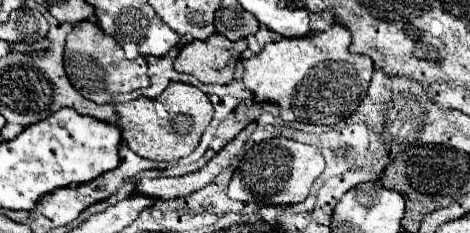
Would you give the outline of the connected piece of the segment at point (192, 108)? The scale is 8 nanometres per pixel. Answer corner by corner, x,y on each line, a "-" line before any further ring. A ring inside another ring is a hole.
172,83
162,95
148,99
136,97
128,103
118,103
118,127
124,143
136,153
152,161
178,161
188,157
200,143
200,137
212,121
212,103
206,93
194,85

